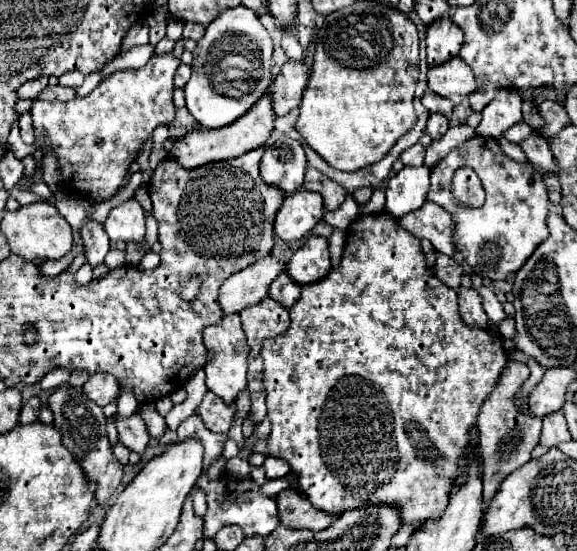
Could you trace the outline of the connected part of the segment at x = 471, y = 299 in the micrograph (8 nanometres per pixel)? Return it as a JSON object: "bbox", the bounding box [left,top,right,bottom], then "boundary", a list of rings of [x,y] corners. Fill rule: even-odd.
{"bbox":[457,288,497,330],"boundary":[[[459,288],[457,290],[457,296],[459,296],[459,312],[461,312],[461,318],[467,322],[467,324],[481,324],[481,326],[491,326],[493,330],[497,330],[497,326],[493,326],[483,310],[483,304],[481,304],[481,296],[477,290],[473,288]]]}

